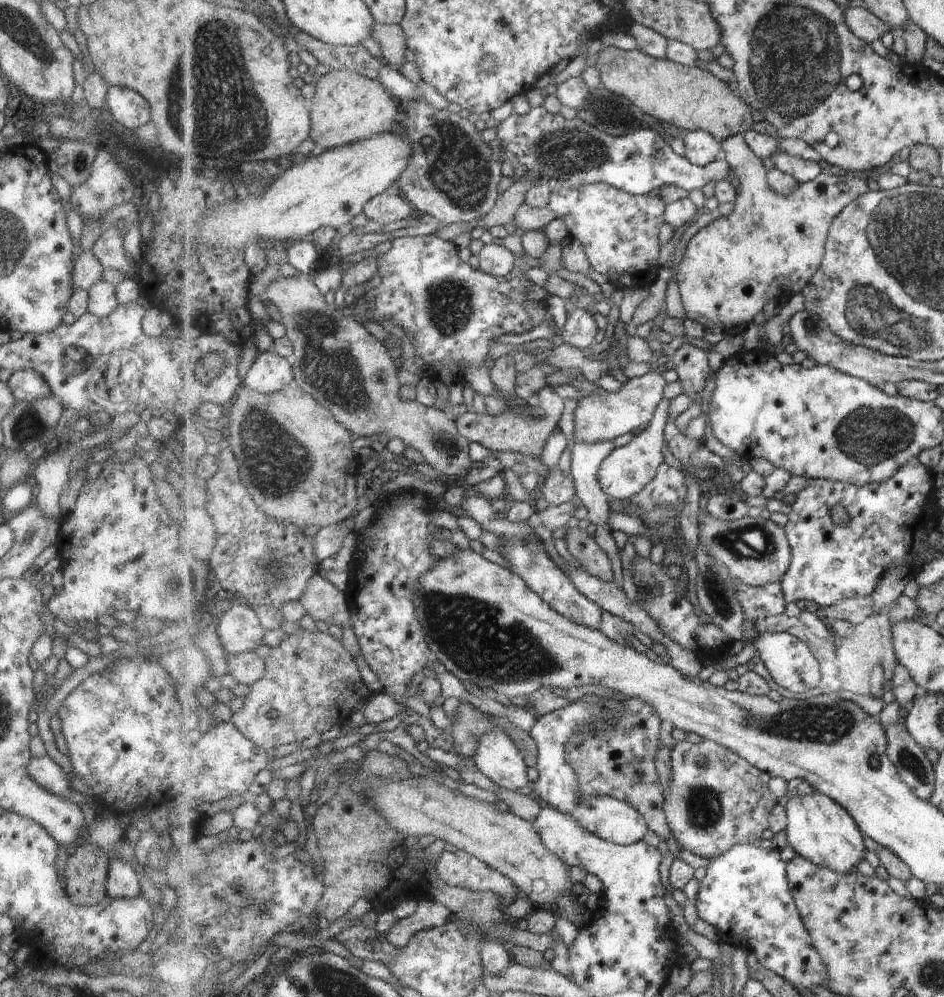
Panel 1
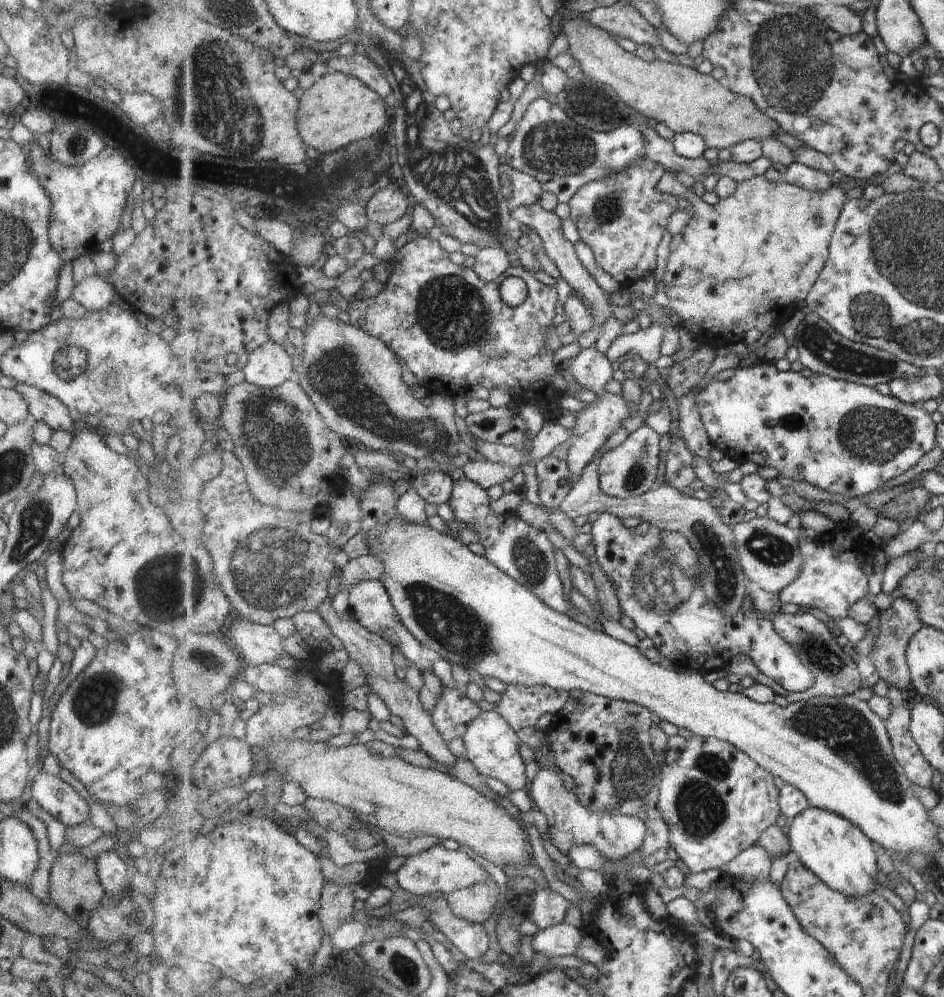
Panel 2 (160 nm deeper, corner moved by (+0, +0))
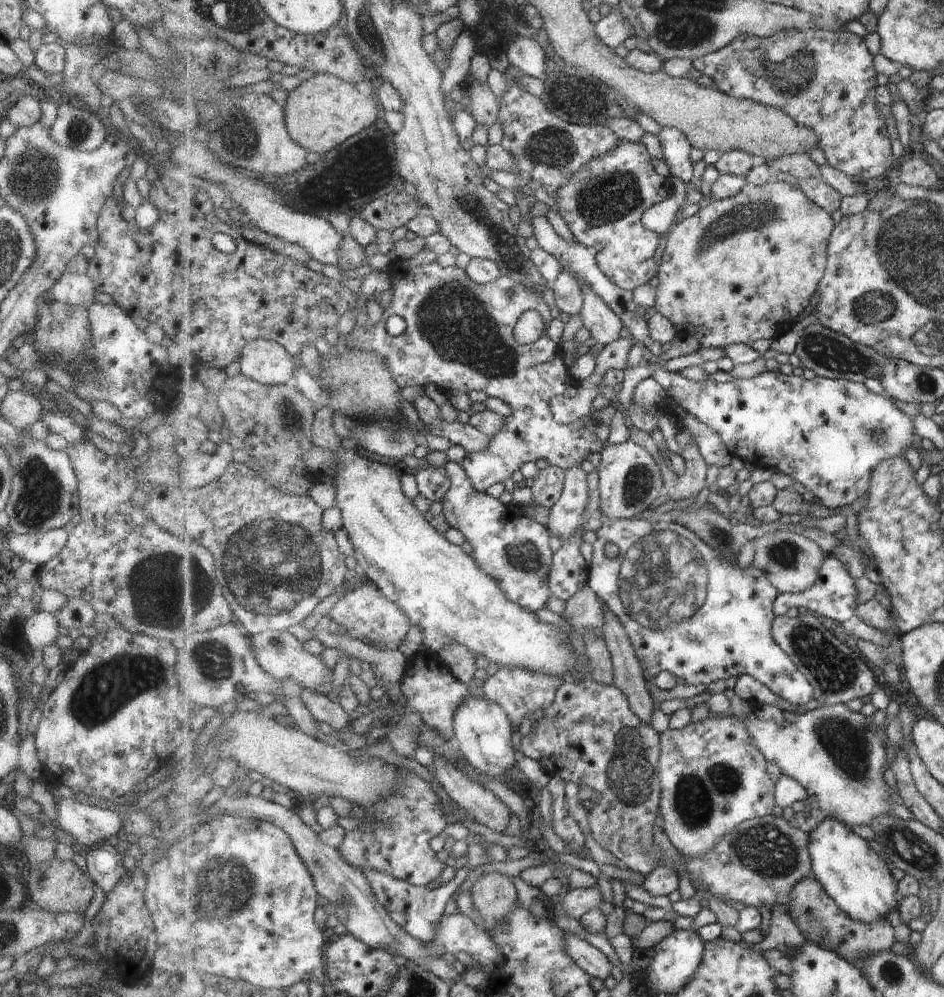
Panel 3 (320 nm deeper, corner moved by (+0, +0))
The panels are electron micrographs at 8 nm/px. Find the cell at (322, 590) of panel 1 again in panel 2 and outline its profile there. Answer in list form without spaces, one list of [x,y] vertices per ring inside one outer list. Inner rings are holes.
[[[327,598],[317,612],[321,613],[322,617],[332,626],[331,630],[334,636],[342,642],[349,656],[360,665],[361,670],[366,675],[366,684],[384,701],[392,714],[402,719],[405,733],[416,738],[420,748],[439,764],[439,770],[454,777],[453,768],[456,767],[458,760],[453,756],[453,752],[449,750],[449,744],[447,744],[444,736],[435,728],[431,712],[427,711],[422,705],[420,692],[415,690],[407,680],[399,680],[397,674],[395,674],[396,667],[393,660],[391,660],[394,646],[385,637],[369,632],[351,614],[348,614],[346,618],[341,618],[333,610],[333,606],[327,604],[327,601],[331,600],[332,598]]]

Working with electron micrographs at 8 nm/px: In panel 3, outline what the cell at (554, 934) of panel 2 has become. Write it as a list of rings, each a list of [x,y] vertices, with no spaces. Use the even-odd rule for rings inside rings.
[[[573,934],[566,937],[565,946],[569,956],[571,956],[587,974],[599,978],[602,981],[607,980],[607,978],[611,976],[613,966],[599,948],[595,948],[595,946],[592,946],[588,941],[581,940],[577,935]]]

